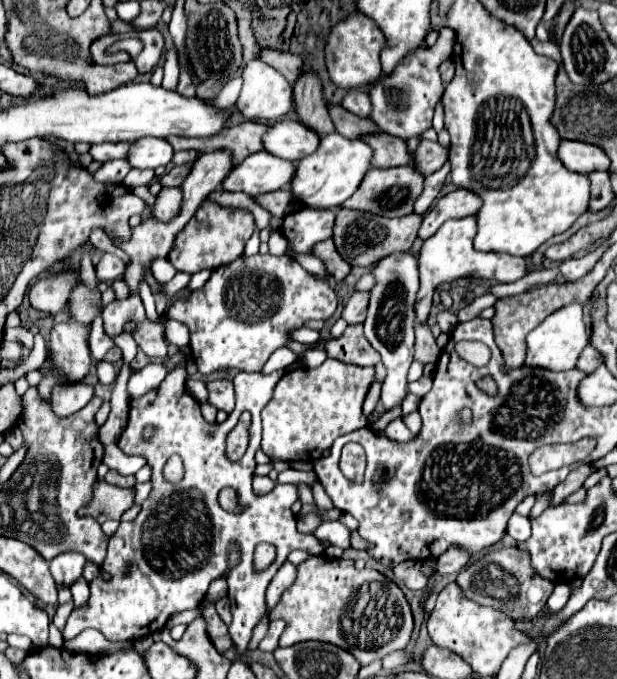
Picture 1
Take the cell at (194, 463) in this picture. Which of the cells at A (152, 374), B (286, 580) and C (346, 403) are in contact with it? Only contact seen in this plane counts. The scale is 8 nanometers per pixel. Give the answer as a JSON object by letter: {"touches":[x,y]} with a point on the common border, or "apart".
{"A":{"touches":[153,387]},"B":{"touches":[269,585]},"C":{"touches":[264,406]}}

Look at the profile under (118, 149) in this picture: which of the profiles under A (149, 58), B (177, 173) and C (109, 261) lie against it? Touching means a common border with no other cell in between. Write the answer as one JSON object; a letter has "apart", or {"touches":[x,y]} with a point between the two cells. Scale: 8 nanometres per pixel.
{"A":"apart","B":"apart","C":"apart"}

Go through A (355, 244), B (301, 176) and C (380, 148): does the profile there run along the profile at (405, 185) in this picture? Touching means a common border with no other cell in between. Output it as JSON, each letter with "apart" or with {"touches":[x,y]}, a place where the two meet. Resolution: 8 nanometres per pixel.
{"A":{"touches":[375,213]},"B":{"touches":[357,187]},"C":{"touches":[393,167]}}

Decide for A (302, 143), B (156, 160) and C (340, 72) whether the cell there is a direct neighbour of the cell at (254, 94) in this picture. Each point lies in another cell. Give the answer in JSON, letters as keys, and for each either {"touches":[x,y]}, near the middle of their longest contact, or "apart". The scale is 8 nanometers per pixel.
{"A":{"touches":[278,120]},"B":"apart","C":"apart"}

